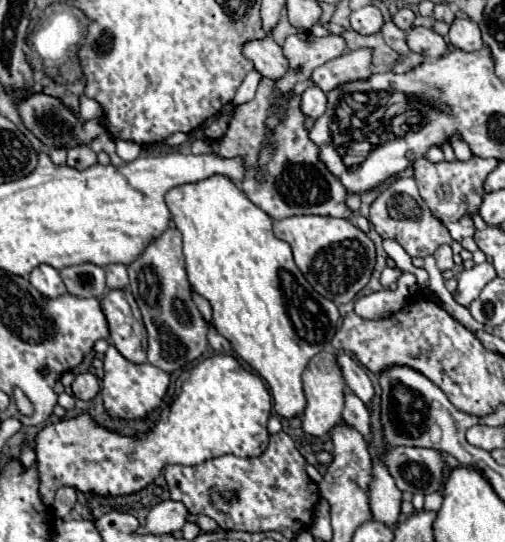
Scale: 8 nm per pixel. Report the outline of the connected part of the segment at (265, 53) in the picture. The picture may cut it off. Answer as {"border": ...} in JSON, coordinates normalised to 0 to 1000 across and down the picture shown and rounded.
{"border":[[[537,66],[485,77],[481,103],[497,111],[505,129],[525,144],[549,148],[568,133],[568,107],[560,103],[556,85],[549,85]]]}

